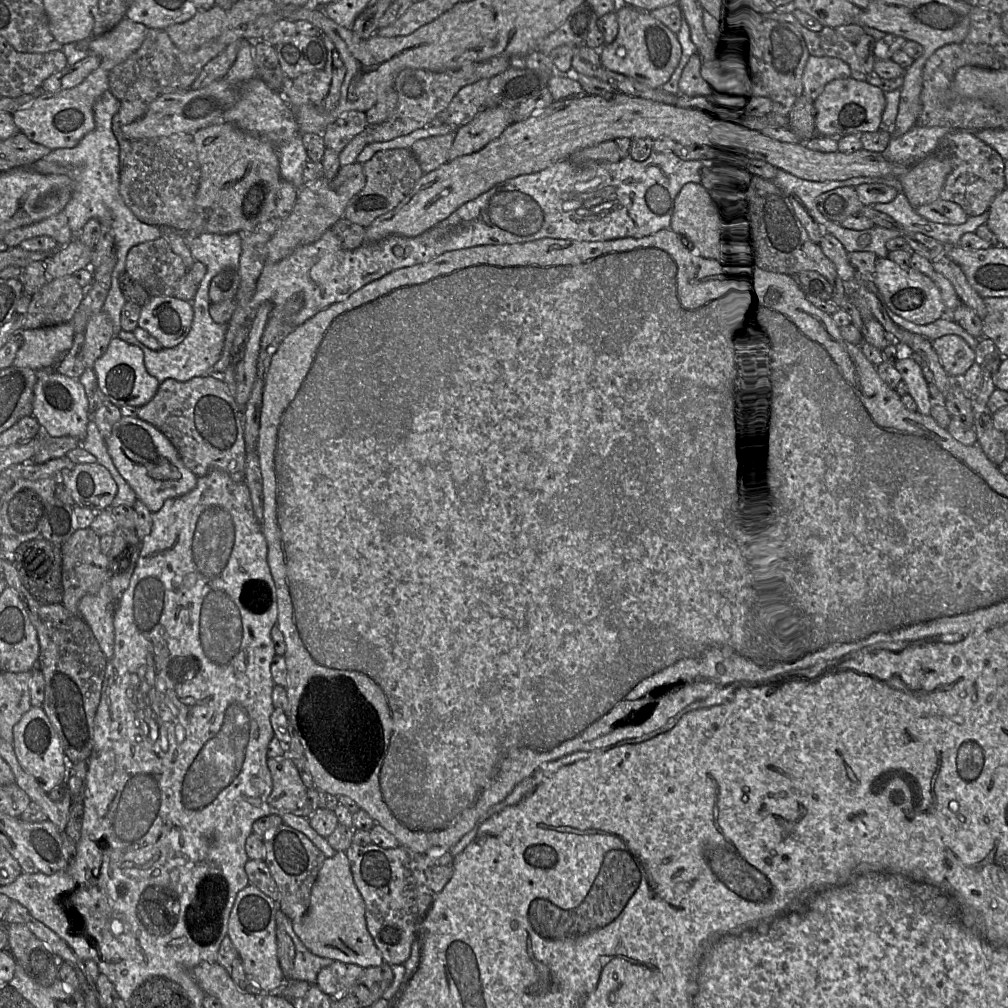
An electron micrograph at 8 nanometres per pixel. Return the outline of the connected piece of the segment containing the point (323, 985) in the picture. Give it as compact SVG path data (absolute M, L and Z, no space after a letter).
M334 961L319 971L315 984L333 999L349 989L362 971L359 965Z

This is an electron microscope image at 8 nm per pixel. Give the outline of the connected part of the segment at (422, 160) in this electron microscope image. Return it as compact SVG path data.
M455 131L444 135L421 138L410 150L416 157L422 171L429 173L448 161L448 153L455 138Z

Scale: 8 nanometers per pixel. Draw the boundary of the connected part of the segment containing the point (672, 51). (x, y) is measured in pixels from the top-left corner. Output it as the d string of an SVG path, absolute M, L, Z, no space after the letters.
M620 4L615 11L618 33L615 40L599 49L600 62L607 70L623 74L651 88L661 88L677 68L681 45L676 34L647 11Z

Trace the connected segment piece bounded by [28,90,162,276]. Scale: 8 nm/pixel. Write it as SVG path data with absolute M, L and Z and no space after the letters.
M107 90L93 105L95 128L91 132L76 146L51 150L51 153L28 167L41 174L67 175L72 180L72 196L63 213L68 218L73 235L79 233L91 218L97 219L100 223L107 218L112 219L114 252L117 259L112 276L120 271L123 273L122 269L125 268L127 253L131 247L162 236L158 226L141 222L126 206L119 193L119 143L112 132L112 118L119 108L120 101Z

